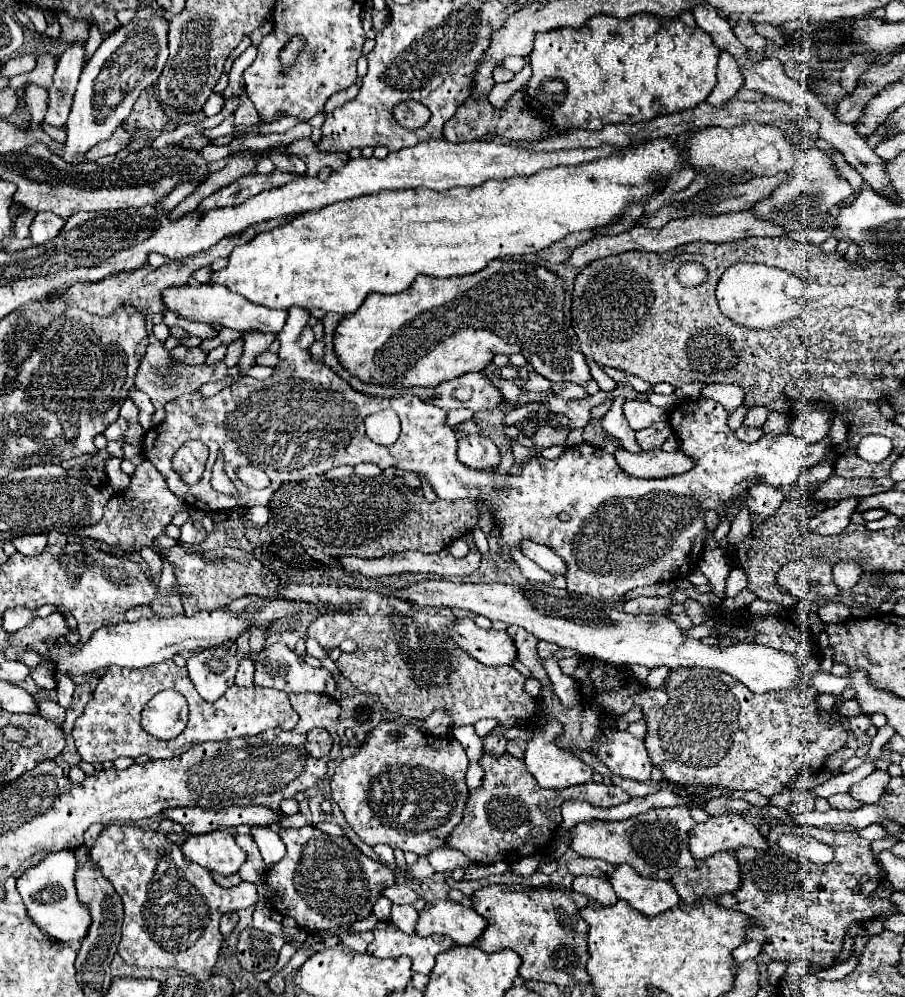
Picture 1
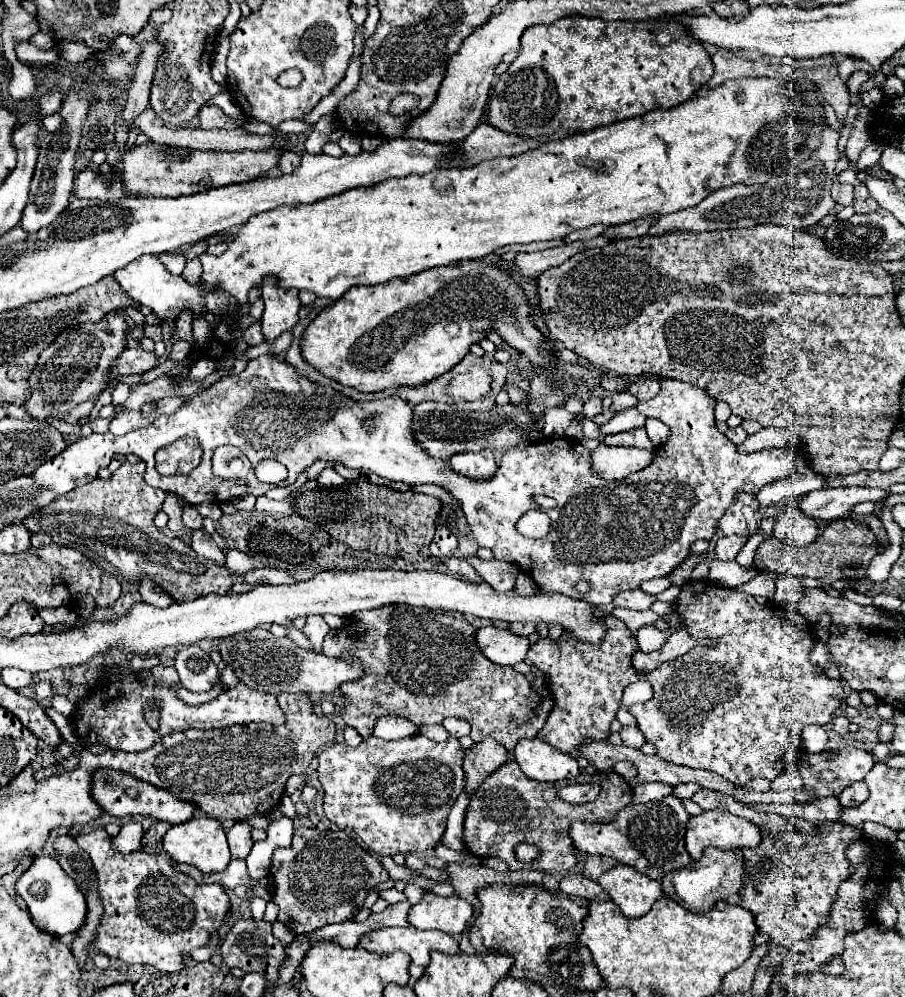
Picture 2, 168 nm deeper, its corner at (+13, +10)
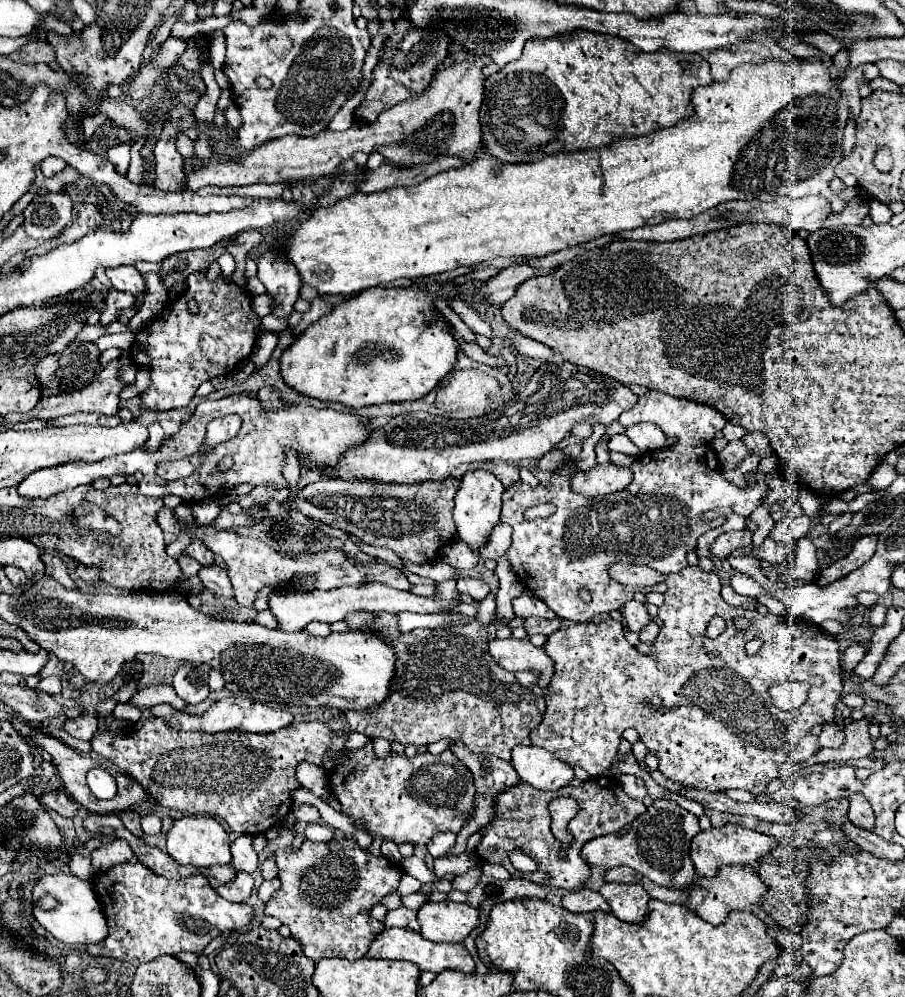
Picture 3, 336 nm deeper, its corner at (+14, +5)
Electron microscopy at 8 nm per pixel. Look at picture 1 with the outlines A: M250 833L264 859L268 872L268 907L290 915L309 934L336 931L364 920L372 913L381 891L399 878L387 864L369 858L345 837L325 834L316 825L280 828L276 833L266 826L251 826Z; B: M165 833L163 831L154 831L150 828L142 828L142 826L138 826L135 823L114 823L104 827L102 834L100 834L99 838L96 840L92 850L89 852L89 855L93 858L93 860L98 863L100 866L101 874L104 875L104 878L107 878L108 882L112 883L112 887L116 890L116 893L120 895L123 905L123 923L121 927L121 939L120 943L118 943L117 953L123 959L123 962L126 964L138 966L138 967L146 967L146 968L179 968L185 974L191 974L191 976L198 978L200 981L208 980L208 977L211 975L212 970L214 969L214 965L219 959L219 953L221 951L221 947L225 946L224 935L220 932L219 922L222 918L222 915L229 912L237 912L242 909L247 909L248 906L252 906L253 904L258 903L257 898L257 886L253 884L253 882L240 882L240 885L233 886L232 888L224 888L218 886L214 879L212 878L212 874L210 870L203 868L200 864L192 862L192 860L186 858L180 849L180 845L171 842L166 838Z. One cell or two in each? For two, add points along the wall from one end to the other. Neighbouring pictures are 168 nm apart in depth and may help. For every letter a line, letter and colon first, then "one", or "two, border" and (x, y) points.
A: two, border (278, 833), (284, 845), (284, 854), (269, 868)
B: one

